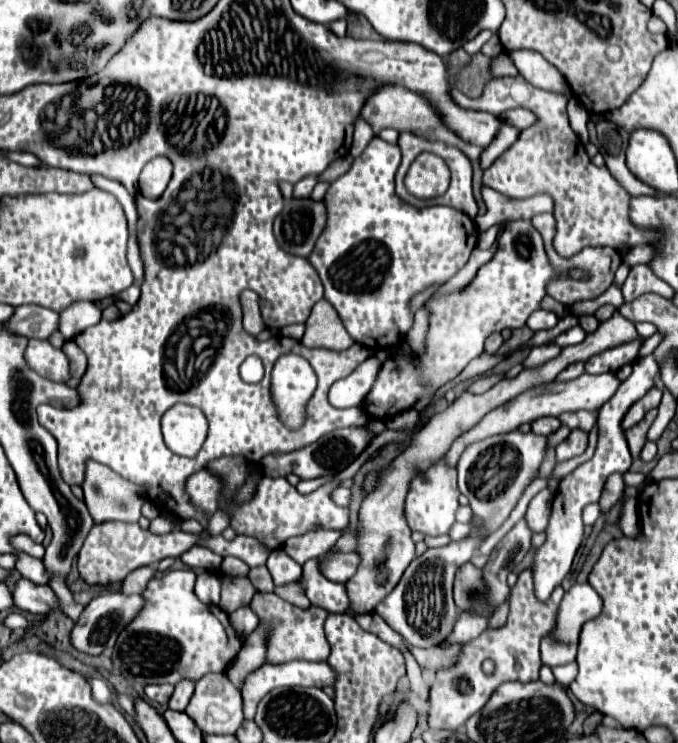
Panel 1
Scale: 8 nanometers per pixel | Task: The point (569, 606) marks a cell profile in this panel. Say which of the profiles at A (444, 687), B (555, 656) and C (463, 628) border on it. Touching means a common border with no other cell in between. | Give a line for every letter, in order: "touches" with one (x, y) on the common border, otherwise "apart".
A: touches (558, 609)
B: touches (562, 641)
C: apart

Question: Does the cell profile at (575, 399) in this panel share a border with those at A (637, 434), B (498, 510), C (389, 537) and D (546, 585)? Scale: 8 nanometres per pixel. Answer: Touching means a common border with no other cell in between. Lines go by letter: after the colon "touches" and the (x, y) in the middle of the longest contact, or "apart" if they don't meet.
A: apart
B: touches (479, 441)
C: touches (487, 413)
D: touches (611, 398)

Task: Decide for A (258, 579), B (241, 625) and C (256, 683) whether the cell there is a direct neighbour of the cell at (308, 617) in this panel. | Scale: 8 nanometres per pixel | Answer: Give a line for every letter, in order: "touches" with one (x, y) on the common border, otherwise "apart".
A: touches (264, 591)
B: touches (255, 612)
C: touches (296, 659)

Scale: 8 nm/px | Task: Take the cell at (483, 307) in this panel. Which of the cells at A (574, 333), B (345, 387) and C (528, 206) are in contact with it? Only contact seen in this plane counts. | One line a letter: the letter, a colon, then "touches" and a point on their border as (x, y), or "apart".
A: apart
B: touches (373, 384)
C: touches (517, 219)

